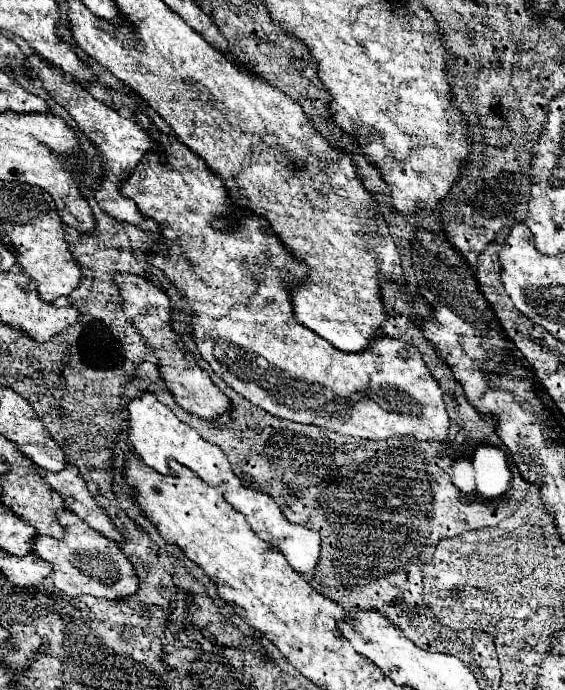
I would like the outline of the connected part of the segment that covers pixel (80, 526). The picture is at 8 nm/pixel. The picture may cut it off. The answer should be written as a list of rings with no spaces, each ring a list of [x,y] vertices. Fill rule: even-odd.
[[[58,511],[56,513],[60,525],[66,527],[64,539],[52,539],[46,535],[36,535],[34,553],[48,561],[52,565],[52,583],[56,583],[56,591],[62,591],[70,597],[92,595],[92,597],[104,597],[110,601],[116,599],[128,599],[138,589],[138,575],[134,571],[134,565],[128,561],[126,555],[122,555],[120,547],[88,527],[84,519],[78,515],[68,515]]]

